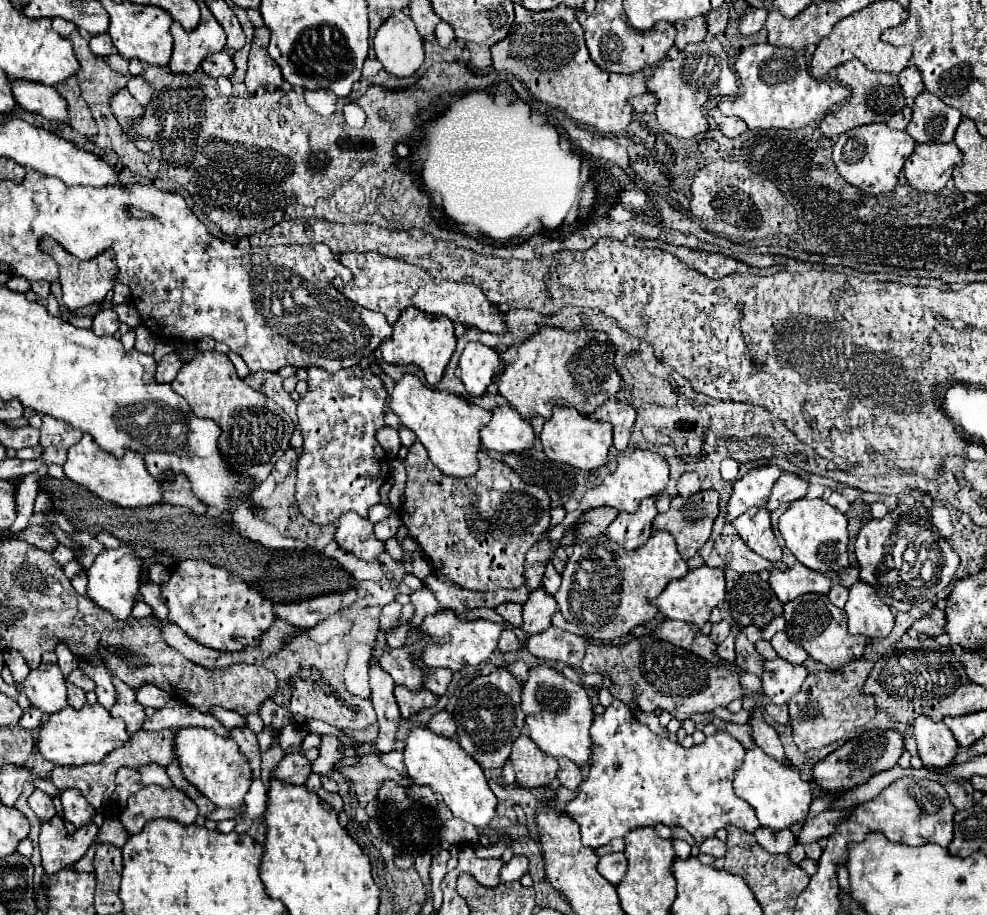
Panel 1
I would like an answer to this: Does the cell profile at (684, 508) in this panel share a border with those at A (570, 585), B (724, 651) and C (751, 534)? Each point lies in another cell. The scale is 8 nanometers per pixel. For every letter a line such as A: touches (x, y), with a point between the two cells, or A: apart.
A: touches (673, 540)
B: apart
C: apart

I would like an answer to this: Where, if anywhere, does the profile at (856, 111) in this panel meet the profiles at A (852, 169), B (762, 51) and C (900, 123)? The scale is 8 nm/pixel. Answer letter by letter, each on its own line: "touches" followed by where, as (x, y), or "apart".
A: touches (860, 125)
B: touches (847, 97)
C: touches (895, 113)

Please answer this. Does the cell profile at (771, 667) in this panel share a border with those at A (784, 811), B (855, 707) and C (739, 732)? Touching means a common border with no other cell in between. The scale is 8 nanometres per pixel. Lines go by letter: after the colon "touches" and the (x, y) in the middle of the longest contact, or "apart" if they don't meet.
A: apart
B: touches (800, 689)
C: apart

